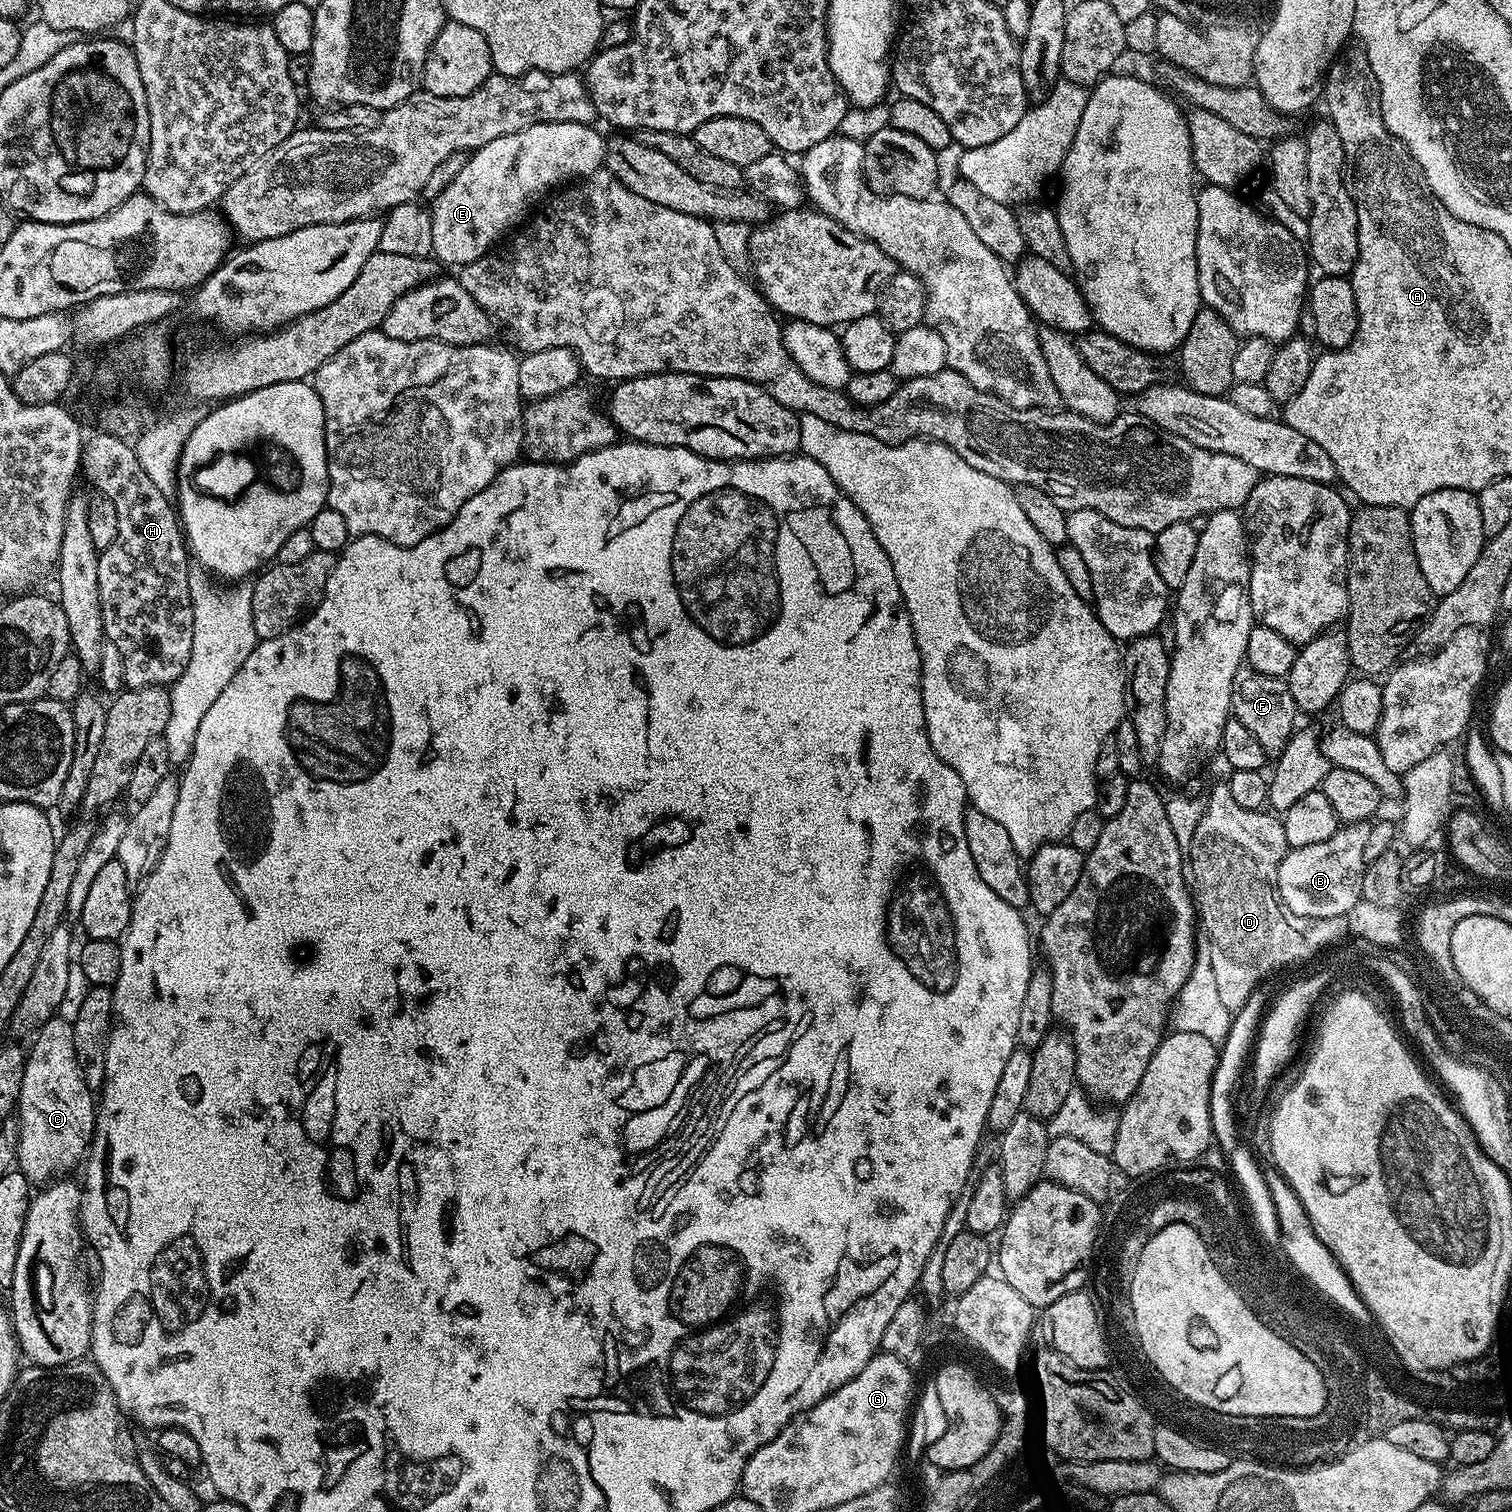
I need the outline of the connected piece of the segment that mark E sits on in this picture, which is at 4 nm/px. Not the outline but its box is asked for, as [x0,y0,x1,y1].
[431,122,606,266]

